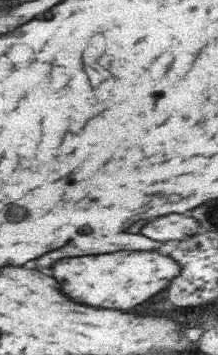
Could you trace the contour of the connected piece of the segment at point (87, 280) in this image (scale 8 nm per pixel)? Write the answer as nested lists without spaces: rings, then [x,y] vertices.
[[[116,251],[106,255],[86,255],[62,259],[54,267],[60,285],[68,289],[68,297],[84,301],[88,305],[116,305],[116,309],[132,309],[152,299],[169,287],[182,273],[182,265],[176,259],[158,251]]]

